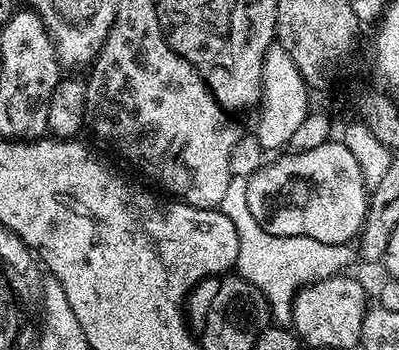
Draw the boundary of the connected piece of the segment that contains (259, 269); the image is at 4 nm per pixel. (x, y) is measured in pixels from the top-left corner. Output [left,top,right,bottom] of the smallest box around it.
[218,176,357,323]

